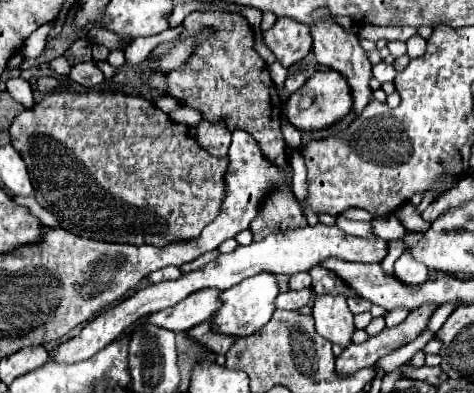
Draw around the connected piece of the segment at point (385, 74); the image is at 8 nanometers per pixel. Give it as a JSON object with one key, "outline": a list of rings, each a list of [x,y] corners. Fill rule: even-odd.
{"outline":[[[379,62],[377,66],[373,66],[373,76],[383,84],[383,82],[393,82],[393,78],[395,78],[395,68],[391,66],[391,64],[387,64],[387,62]]]}

